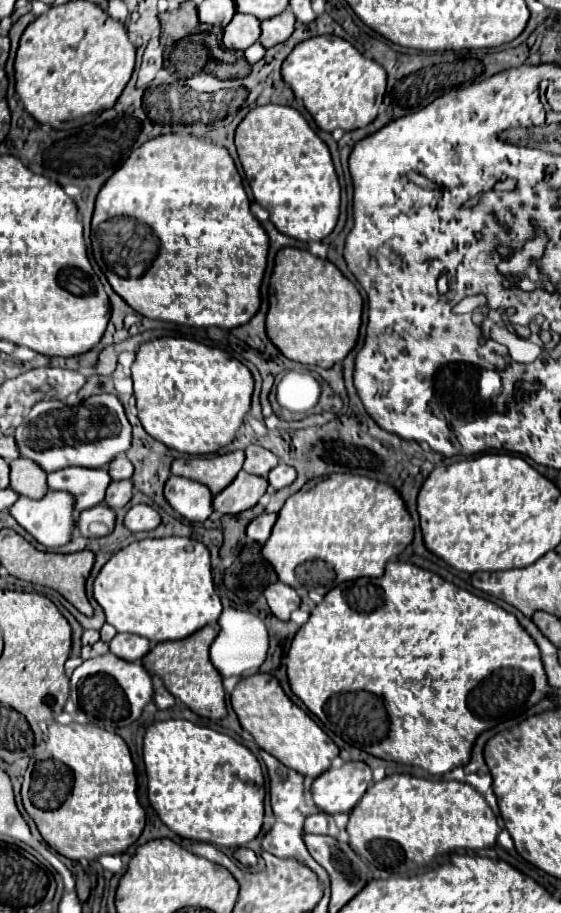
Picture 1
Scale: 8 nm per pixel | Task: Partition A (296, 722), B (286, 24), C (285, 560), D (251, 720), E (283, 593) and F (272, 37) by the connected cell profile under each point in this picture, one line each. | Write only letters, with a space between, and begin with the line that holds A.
A D
B F
C
E

